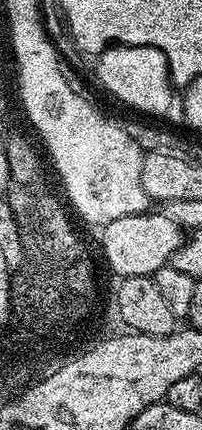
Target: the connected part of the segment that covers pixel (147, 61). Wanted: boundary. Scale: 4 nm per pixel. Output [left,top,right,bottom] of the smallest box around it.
[96,39,182,119]

